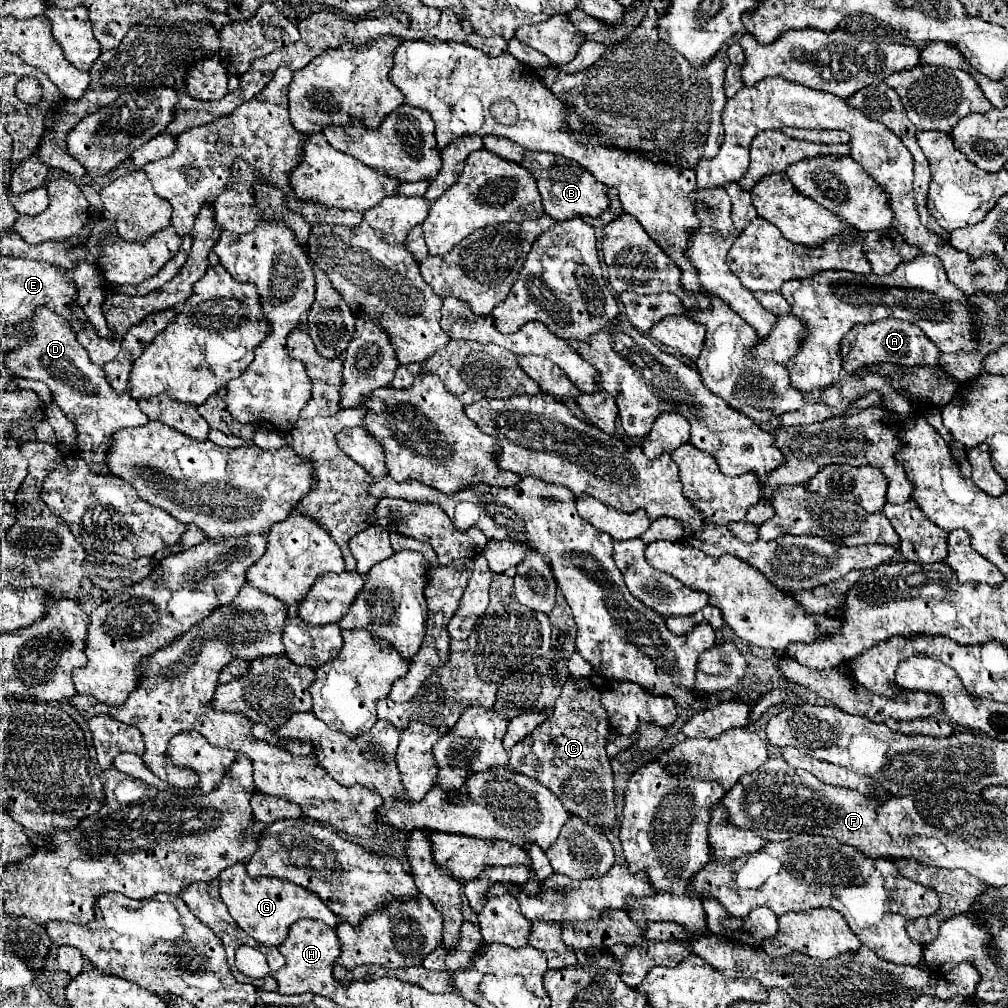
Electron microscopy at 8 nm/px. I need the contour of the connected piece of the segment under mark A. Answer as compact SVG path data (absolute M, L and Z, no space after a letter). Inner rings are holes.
M886 318L886 320L854 326L848 332L848 336L844 336L844 340L840 342L840 354L842 354L842 368L846 372L854 372L862 366L872 366L882 362L894 362L904 366L920 366L920 364L938 366L940 350L936 350L930 338L916 324L906 320Z

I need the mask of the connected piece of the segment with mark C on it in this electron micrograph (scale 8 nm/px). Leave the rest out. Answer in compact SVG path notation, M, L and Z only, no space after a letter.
M570 676L562 686L552 716L508 752L510 768L544 784L562 800L568 812L580 814L580 818L594 826L614 826L616 804L612 792L612 768L604 750L608 734L610 720L600 704L600 690L590 678Z

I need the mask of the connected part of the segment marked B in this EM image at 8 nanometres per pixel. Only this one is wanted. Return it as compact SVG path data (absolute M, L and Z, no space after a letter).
M488 136L484 138L484 148L492 154L498 154L500 158L506 158L510 162L520 164L532 176L536 178L540 196L542 196L542 206L548 216L552 216L558 222L576 218L576 216L600 216L608 208L608 198L606 198L606 186L596 182L592 174L588 174L584 168L580 168L576 162L560 156L560 154L548 154L548 152L532 152L522 146L516 146L516 142L508 142L508 138L496 138Z

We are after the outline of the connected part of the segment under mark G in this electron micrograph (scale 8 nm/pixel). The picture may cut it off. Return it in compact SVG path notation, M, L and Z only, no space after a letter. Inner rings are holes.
M242 862L220 872L220 898L228 906L230 916L254 938L286 938L290 926L300 918L320 920L330 928L336 928L338 924L338 916L318 894L312 894L310 890L292 882L284 882L280 878L250 878L246 872L246 864Z

